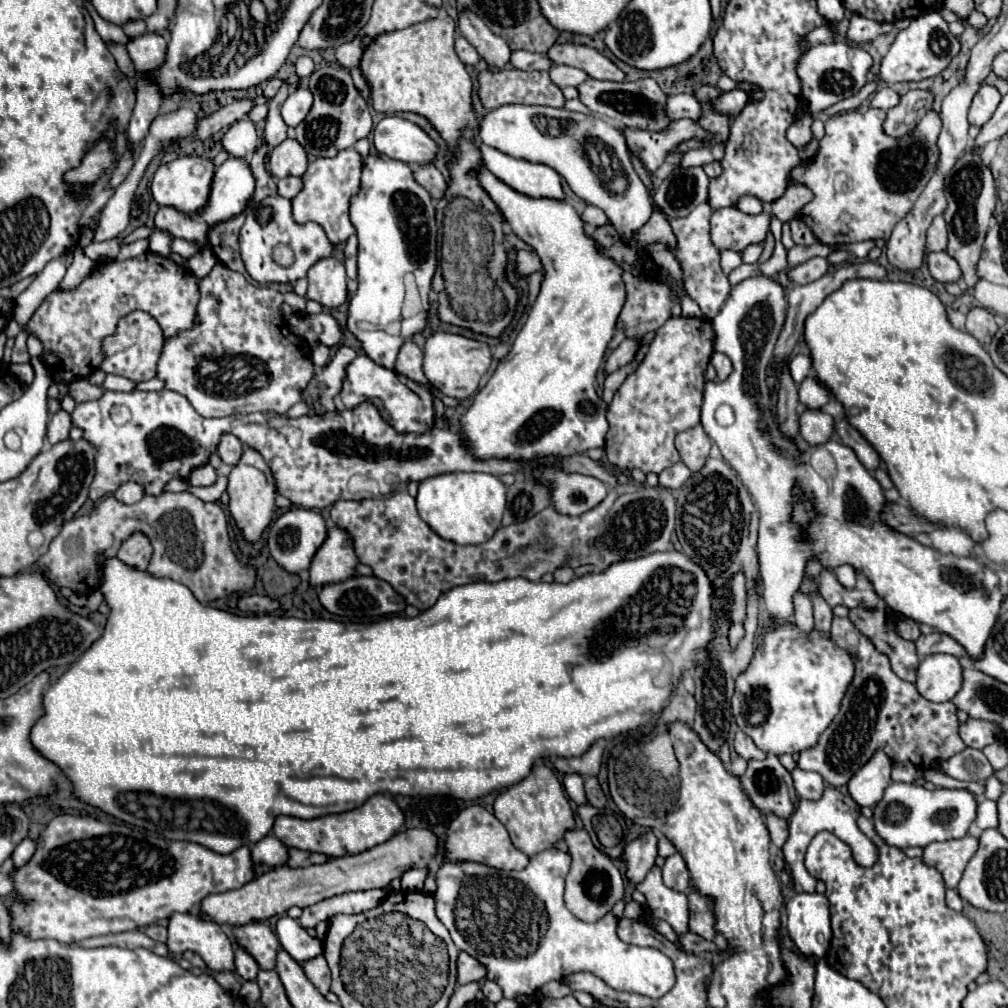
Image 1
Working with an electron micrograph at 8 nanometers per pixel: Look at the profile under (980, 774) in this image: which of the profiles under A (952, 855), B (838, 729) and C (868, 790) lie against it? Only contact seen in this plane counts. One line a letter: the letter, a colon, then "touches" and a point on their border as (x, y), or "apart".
A: apart
B: touches (950, 757)
C: apart

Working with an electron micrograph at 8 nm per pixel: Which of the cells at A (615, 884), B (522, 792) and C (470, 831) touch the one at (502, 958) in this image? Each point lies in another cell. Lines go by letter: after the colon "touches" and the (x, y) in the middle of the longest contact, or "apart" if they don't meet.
A: touches (564, 899)
B: touches (541, 851)
C: touches (490, 865)

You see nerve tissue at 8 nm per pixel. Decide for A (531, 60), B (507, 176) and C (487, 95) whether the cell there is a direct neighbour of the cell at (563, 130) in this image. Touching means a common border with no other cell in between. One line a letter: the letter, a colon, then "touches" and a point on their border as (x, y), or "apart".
A: apart
B: touches (521, 158)
C: touches (527, 104)

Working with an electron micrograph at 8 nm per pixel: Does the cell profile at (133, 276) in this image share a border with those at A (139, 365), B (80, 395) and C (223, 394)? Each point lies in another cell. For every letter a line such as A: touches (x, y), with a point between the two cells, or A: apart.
A: touches (117, 324)
B: touches (78, 379)
C: touches (195, 312)

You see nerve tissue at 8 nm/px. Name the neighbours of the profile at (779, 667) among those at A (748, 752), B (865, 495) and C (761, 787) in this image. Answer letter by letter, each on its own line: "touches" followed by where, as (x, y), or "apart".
A: touches (751, 739)
B: touches (779, 624)
C: touches (773, 753)

